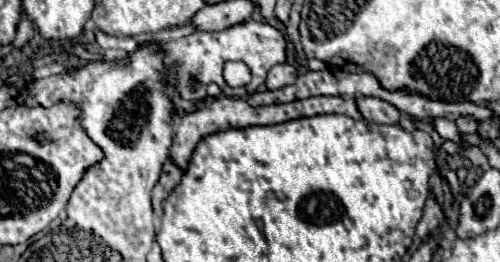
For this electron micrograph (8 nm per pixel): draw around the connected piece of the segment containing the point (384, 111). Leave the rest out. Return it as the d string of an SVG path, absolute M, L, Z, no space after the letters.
M372 96L358 98L358 108L368 122L376 122L376 124L398 124L402 118L402 112L396 110L392 104Z

